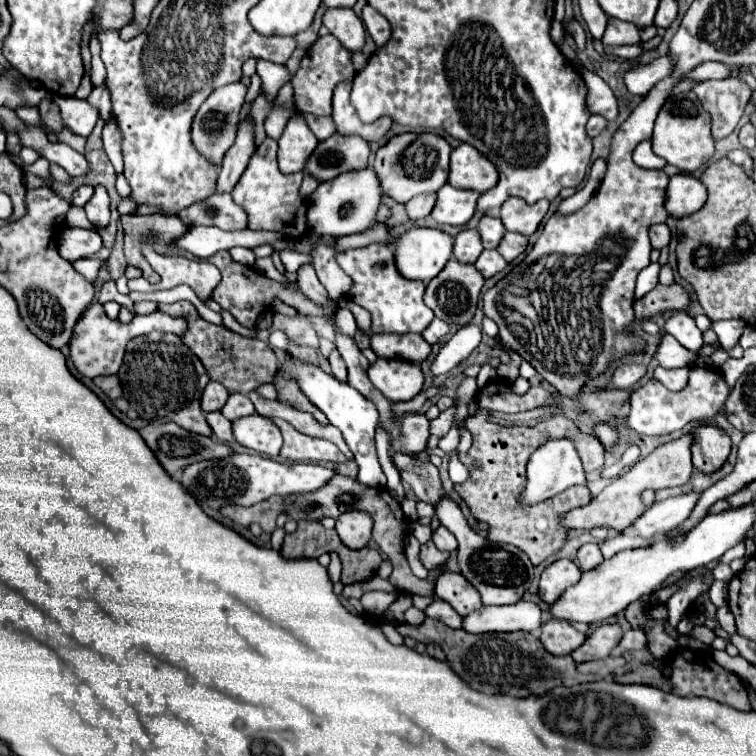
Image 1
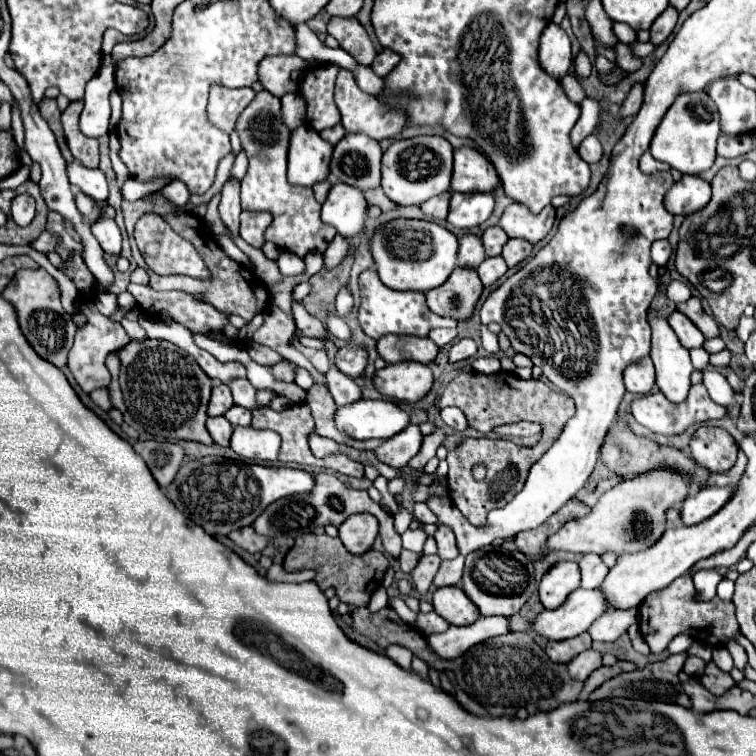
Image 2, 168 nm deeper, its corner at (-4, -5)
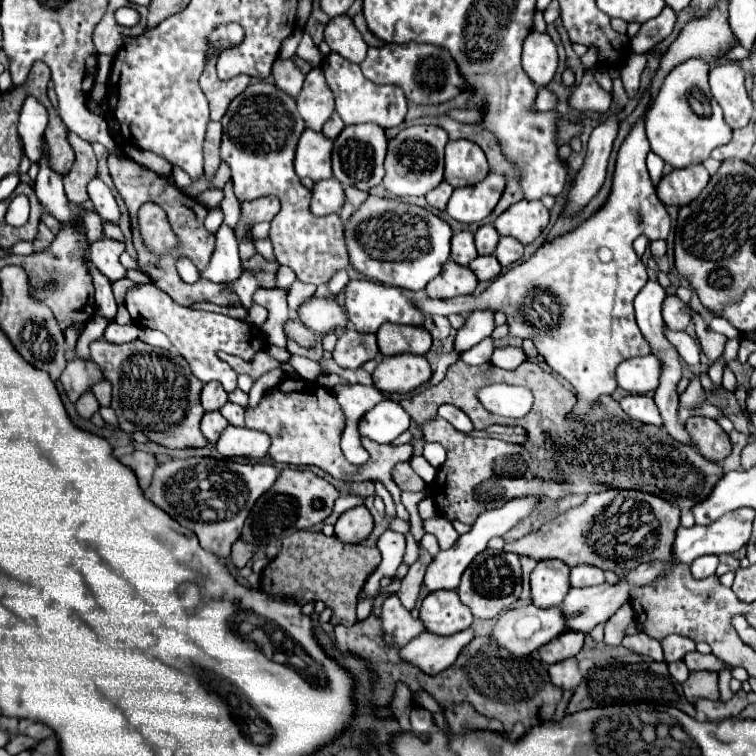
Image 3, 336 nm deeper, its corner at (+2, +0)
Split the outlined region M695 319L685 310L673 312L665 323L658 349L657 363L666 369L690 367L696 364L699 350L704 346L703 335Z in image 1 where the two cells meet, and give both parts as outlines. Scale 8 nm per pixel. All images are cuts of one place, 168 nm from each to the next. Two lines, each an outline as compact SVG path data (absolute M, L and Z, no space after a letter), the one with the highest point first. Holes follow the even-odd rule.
M685 310L673 312L665 323L665 333L670 333L685 349L698 353L704 346L703 335L696 327L695 319Z
M661 333L661 340L655 352L657 363L666 369L690 367L696 364L699 358L698 353L694 353L680 344L670 333Z

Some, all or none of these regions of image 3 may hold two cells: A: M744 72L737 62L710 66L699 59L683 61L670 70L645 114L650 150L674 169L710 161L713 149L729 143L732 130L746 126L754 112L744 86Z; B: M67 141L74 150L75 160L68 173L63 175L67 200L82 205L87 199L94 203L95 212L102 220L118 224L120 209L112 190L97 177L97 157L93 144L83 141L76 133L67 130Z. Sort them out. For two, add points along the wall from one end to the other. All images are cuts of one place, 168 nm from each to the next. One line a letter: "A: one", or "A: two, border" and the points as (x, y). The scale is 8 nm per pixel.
A: two, border (711, 66), (707, 78), (710, 94), (720, 107), (724, 121), (733, 129)
B: two, border (96, 176), (86, 186), (89, 198)

